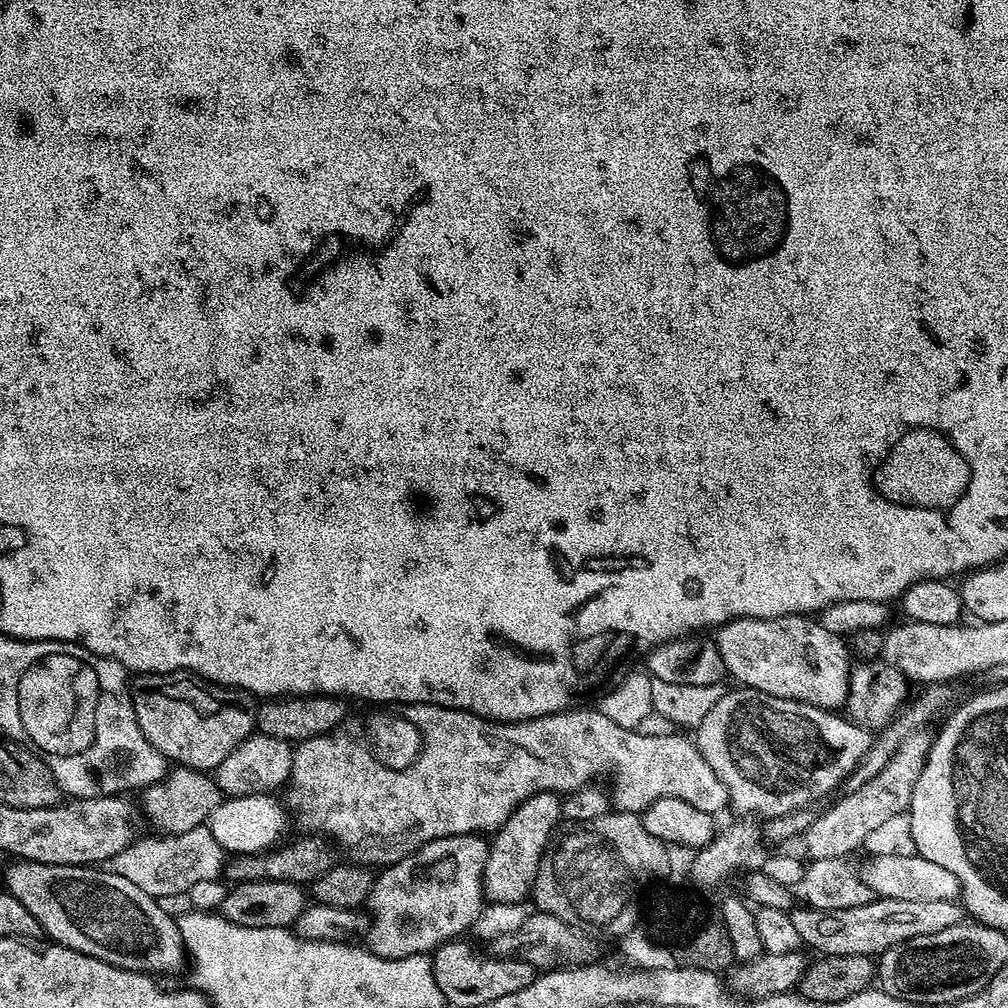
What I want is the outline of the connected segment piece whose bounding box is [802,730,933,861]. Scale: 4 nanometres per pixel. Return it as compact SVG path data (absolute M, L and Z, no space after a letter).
M919 730L902 742L897 753L881 773L866 782L864 786L853 792L845 791L837 804L825 807L820 817L802 835L804 848L809 852L812 860L840 860L857 848L863 849L866 837L882 822L889 818L905 815L908 803L912 800L912 791L918 782L918 774L922 774L922 766L928 757L928 748L932 745L933 733Z

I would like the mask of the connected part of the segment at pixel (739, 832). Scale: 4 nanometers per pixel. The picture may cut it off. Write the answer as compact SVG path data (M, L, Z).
M741 821L719 825L712 840L705 847L694 849L677 844L669 845L667 852L668 880L708 892L720 885L734 870L745 867L745 871L748 872L761 871L764 866L761 831L756 826L750 825L753 823Z

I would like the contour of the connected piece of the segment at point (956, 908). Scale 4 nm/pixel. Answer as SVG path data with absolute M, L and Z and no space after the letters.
M873 898L862 906L850 906L850 910L822 910L796 906L790 912L798 938L805 949L813 948L820 956L837 956L838 954L862 954L879 957L880 953L890 950L890 946L898 946L902 942L910 942L910 938L918 938L926 934L938 934L938 930L946 930L946 926L965 923L966 913L963 903L956 900L913 902L903 898Z

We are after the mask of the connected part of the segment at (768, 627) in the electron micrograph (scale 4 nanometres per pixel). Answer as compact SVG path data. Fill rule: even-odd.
M793 614L769 620L743 616L715 629L714 643L718 654L722 654L727 675L733 676L737 685L753 688L774 698L797 700L815 708L840 710L845 707L848 698L848 680L852 677L854 667L849 645L845 637L830 634L830 630L826 630L826 626L822 626L819 619L811 615Z

